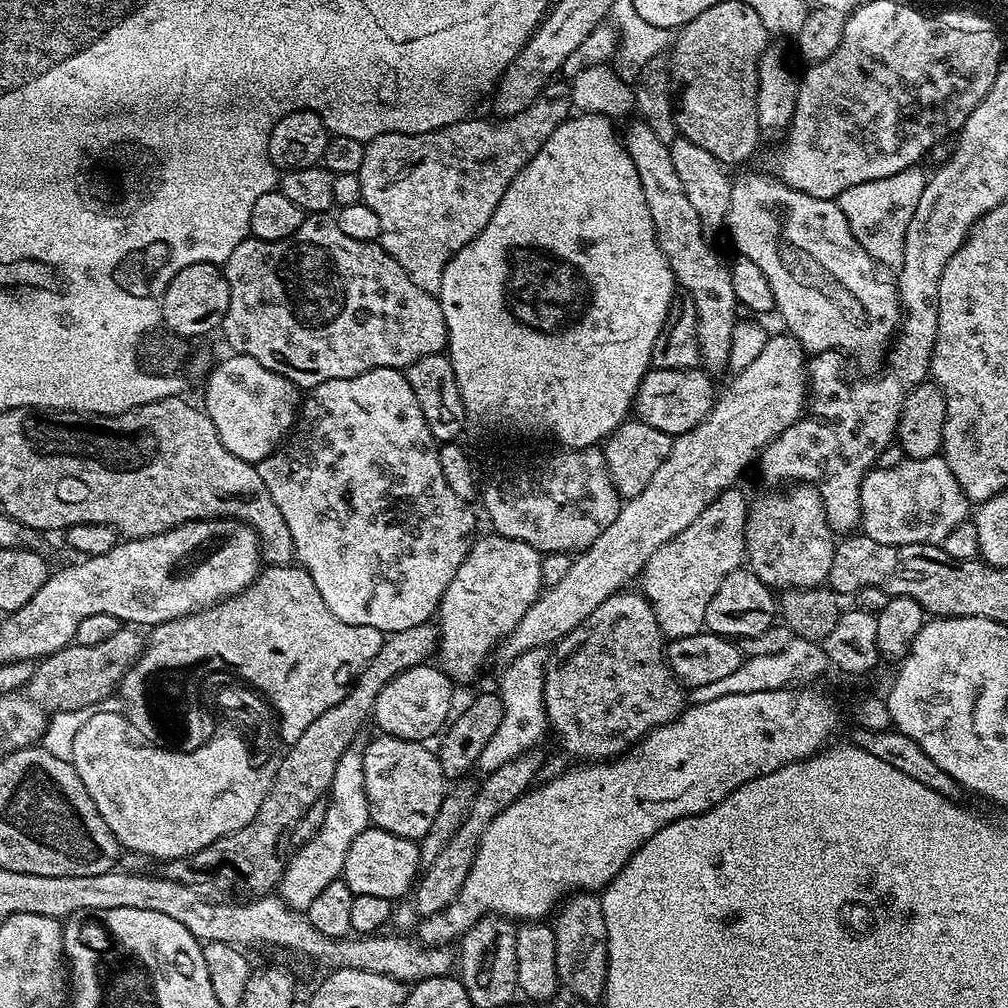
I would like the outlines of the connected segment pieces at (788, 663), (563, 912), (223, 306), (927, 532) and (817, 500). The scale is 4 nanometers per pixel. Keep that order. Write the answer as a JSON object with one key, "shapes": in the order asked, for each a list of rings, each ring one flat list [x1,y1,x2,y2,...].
{"shapes":[[[793,637,785,650,777,654,745,657,738,670,734,670,728,677,691,689,690,700,692,704,705,704,715,698,728,697,730,694,762,693,766,690,787,687,789,684,798,684,805,681,802,679,810,671,820,671,822,666,824,667,824,659,823,647,817,641]],[[577,890,559,905,555,916,552,929,561,985,565,989,568,987,577,1000,599,1001,604,994,608,973,606,914,602,914,600,896]],[[191,264,176,268,169,278,164,293,158,296,163,327,185,338,204,336,221,327,230,306,230,286,223,271,215,264]],[[937,454,926,459,905,459,894,467,875,467,868,472,862,482,861,527,863,533,882,545,941,545,947,534,969,517,972,504,964,492,964,487,954,477,943,455]],[[803,482,793,483,789,488,792,489,785,496,780,492,768,492,765,496,751,501,746,522,746,538,744,539,746,564,754,574,758,574,758,578,762,578,762,582,766,582,768,588,773,590,819,588,827,581,830,574,837,541,828,524,828,515,824,509,824,500,820,497,820,492,812,485]]]}

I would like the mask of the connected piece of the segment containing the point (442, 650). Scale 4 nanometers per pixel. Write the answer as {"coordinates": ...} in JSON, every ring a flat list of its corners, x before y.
{"coordinates":[[481,535,468,549,458,574,450,578,450,586,440,599,438,664,453,682,472,680,479,674,488,655,522,622,522,614,542,591,542,554,526,542,487,535]]}

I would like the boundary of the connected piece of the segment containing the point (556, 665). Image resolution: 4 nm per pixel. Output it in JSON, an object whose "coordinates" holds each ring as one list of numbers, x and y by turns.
{"coordinates":[[632,590,606,598,570,638,559,641,557,652,546,660,545,714,561,746,580,762,604,762,627,752,658,726,677,720,686,707,686,688,668,666,666,637,652,604,639,591,628,591]]}

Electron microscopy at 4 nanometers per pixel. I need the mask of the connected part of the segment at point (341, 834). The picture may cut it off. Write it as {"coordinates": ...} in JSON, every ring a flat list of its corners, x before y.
{"coordinates":[[361,741,351,744,339,758,327,797,326,815,320,830,289,855,280,879,278,895,285,906,295,912,307,913,310,902,318,898,324,887,343,877,346,854,353,845,354,838,371,825,365,788,364,744]]}

